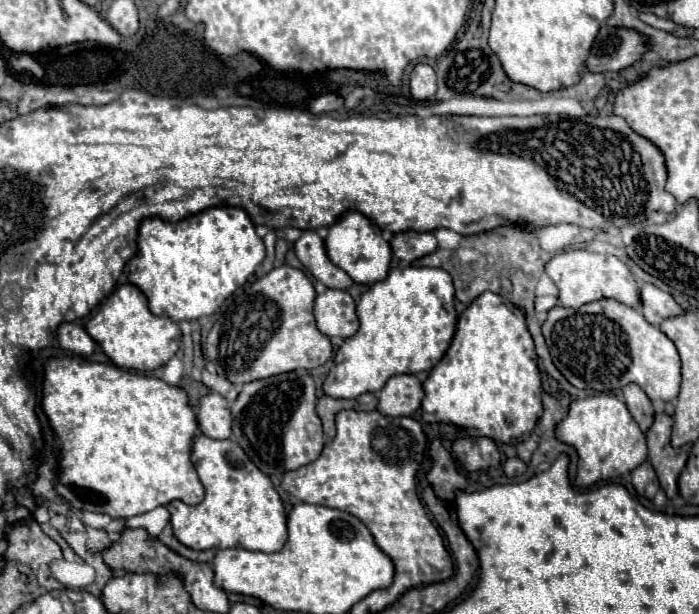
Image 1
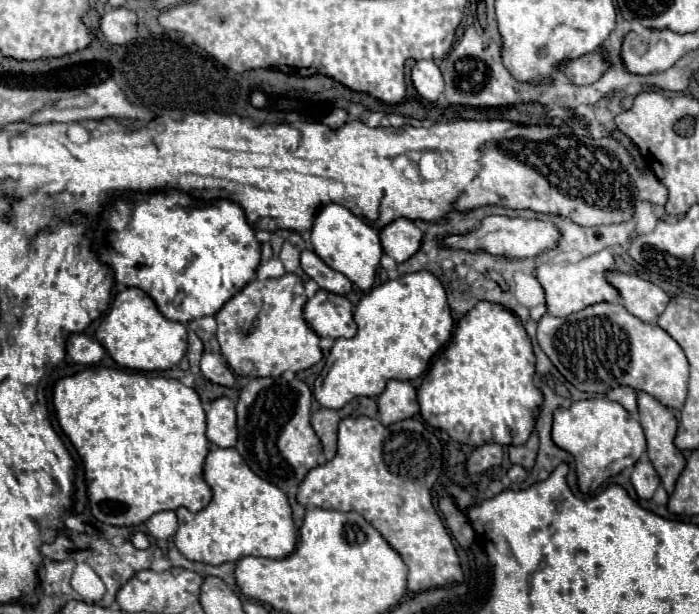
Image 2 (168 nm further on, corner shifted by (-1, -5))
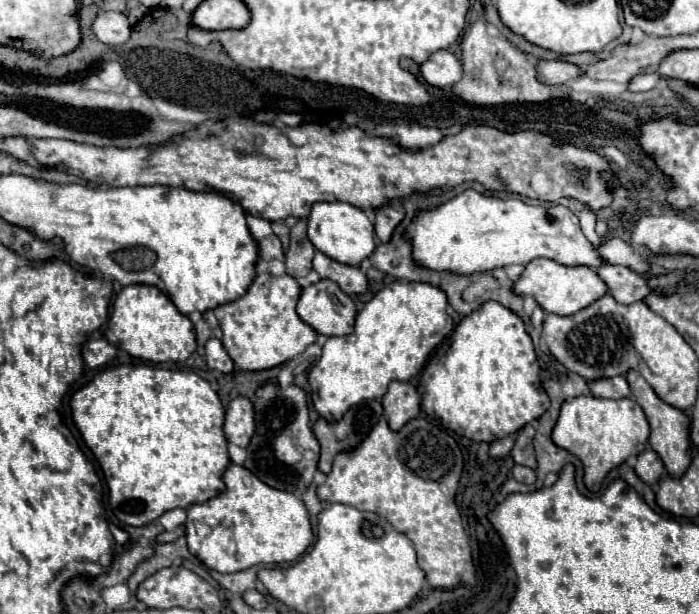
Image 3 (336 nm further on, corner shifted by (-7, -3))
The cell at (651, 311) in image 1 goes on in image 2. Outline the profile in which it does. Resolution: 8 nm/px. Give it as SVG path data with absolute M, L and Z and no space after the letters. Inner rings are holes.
M608 272L606 276L618 288L624 308L646 324L656 322L670 302L668 294L648 280L622 272Z

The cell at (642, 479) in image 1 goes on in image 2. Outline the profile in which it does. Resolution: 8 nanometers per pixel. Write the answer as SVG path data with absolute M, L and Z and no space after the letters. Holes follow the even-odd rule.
M642 458L636 462L634 472L632 472L632 484L634 484L636 494L642 500L650 500L654 490L660 486L660 478L658 478L658 474L648 458Z

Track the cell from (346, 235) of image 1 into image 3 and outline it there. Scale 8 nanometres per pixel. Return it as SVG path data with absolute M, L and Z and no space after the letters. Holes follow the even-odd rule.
M316 202L308 216L308 238L316 250L350 266L358 266L376 248L372 222L360 208L348 202Z

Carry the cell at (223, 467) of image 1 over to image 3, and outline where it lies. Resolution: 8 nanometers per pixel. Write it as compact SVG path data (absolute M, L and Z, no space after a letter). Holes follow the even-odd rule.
M230 464L224 472L226 490L202 504L188 508L186 540L190 552L218 572L240 572L258 564L292 562L306 552L314 534L310 514L300 498L268 488L244 466Z

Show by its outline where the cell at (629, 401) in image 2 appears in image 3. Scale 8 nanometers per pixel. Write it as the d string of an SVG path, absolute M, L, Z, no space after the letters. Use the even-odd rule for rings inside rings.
M624 376L588 380L588 388L592 396L596 398L628 398L630 396L630 388Z

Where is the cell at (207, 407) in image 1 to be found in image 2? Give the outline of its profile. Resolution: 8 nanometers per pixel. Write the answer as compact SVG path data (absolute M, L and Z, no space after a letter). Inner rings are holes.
M218 398L210 404L208 418L208 440L220 448L232 448L236 444L236 412L230 398Z

